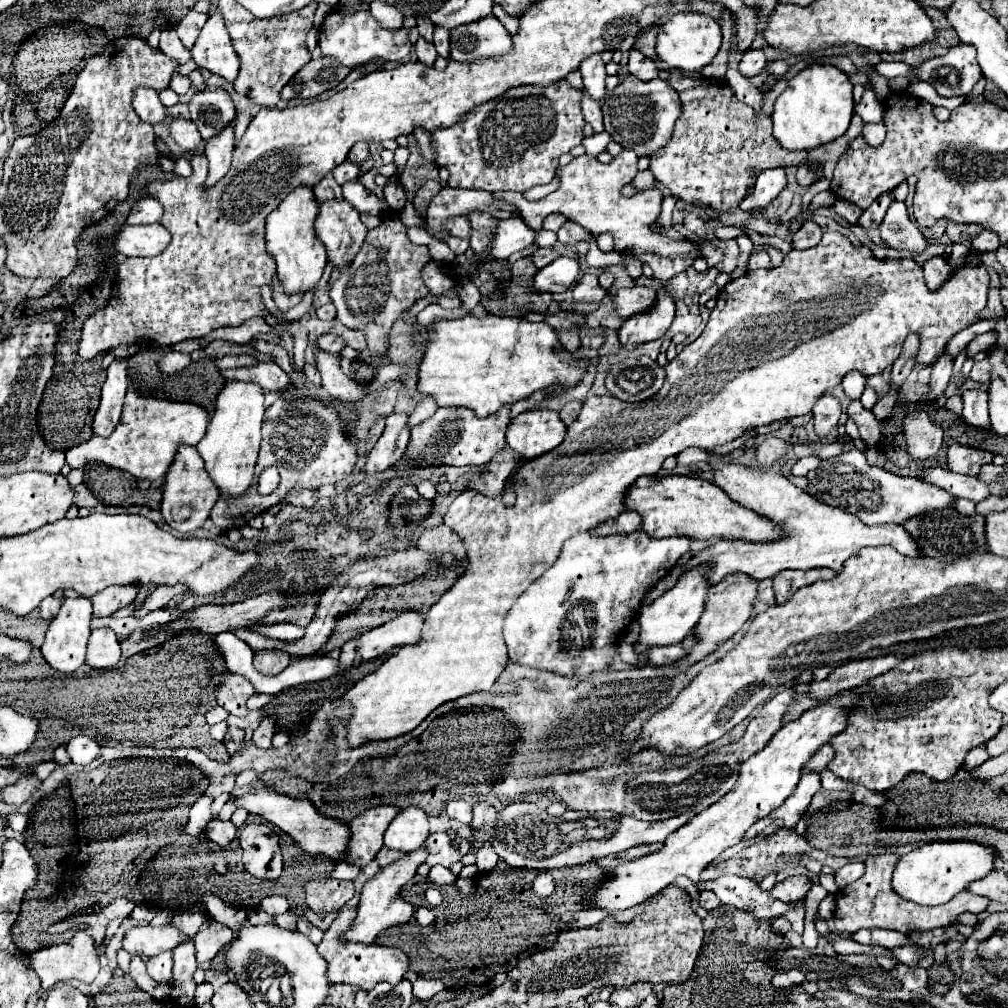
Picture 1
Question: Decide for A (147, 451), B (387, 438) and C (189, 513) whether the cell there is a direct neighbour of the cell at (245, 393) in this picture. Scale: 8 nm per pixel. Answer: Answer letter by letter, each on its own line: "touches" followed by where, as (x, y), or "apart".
A: touches (205, 431)
B: apart
C: touches (206, 472)

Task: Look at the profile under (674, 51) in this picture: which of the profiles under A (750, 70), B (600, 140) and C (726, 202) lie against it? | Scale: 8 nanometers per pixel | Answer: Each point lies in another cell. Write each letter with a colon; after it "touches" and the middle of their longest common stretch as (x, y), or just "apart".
A: apart
B: apart
C: touches (684, 73)

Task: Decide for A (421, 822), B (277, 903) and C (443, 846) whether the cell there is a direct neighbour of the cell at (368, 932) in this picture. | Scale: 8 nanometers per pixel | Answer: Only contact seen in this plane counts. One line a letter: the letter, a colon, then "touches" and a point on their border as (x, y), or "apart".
A: touches (415, 849)
B: apart
C: touches (426, 853)

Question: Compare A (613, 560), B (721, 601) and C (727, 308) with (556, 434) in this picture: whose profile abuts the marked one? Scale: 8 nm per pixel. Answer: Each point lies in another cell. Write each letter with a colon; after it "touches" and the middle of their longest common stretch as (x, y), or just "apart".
A: apart
B: apart
C: touches (550, 450)

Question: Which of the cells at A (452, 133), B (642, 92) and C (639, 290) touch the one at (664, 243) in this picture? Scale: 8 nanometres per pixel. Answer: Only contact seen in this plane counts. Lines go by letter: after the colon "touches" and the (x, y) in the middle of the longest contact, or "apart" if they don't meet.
A: touches (507, 190)
B: touches (632, 151)
C: apart

